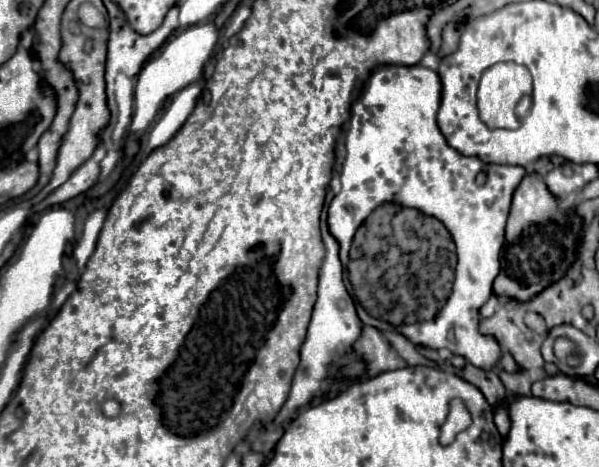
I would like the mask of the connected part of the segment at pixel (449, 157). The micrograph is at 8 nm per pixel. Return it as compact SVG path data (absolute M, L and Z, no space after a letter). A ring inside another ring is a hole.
M416 64L416 66L380 66L372 72L368 78L360 98L352 104L352 118L350 118L350 130L346 134L346 160L342 166L340 182L342 190L334 196L328 208L328 226L334 238L340 242L340 260L348 262L348 252L352 246L352 238L356 230L362 226L362 222L382 204L392 202L406 208L416 208L424 212L426 216L438 218L452 234L458 254L458 266L456 266L456 280L452 294L440 314L434 320L428 322L416 322L410 326L400 326L398 332L404 334L410 342L430 346L436 350L448 348L454 354L464 356L470 364L490 370L496 368L500 362L500 344L494 336L480 334L476 328L476 318L480 306L490 298L492 294L492 280L498 276L500 270L500 252L504 246L504 226L512 202L512 192L522 180L522 174L526 174L520 166L500 166L500 164L488 164L480 158L468 158L456 152L452 146L448 146L446 138L442 136L438 124L436 124L436 112L440 106L440 78L436 72ZM480 172L488 174L488 180L484 184L476 184L476 176Z

